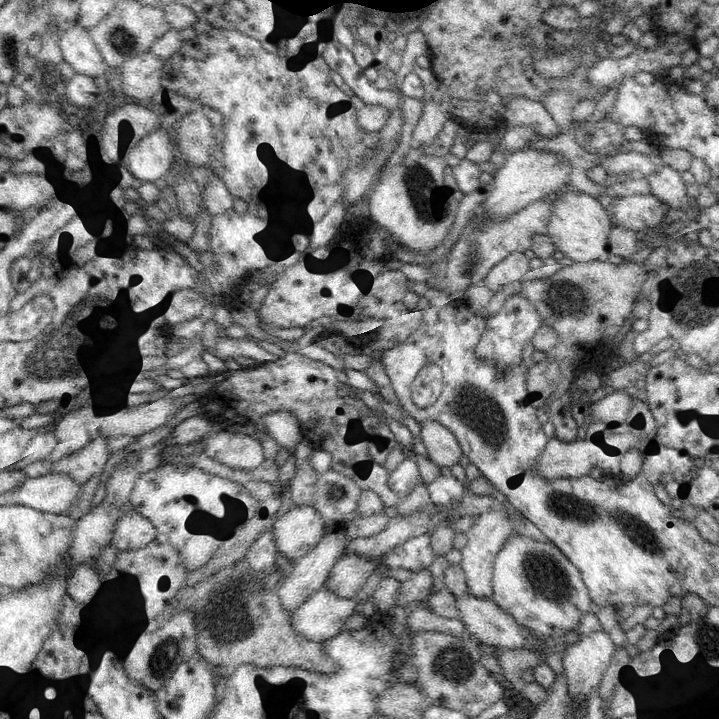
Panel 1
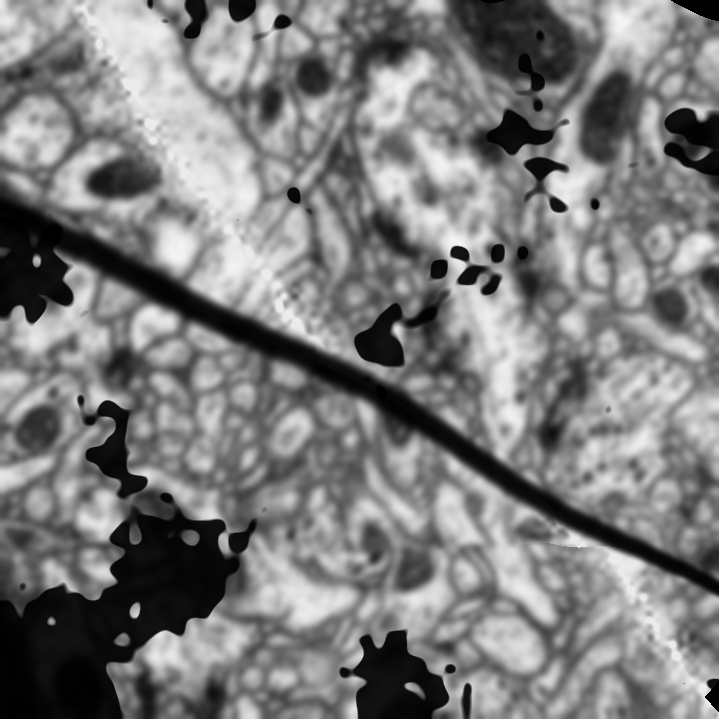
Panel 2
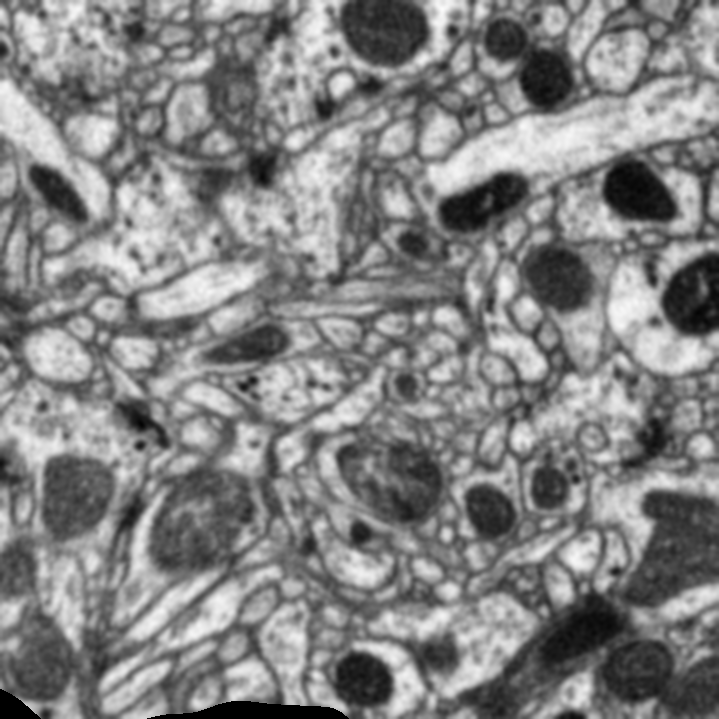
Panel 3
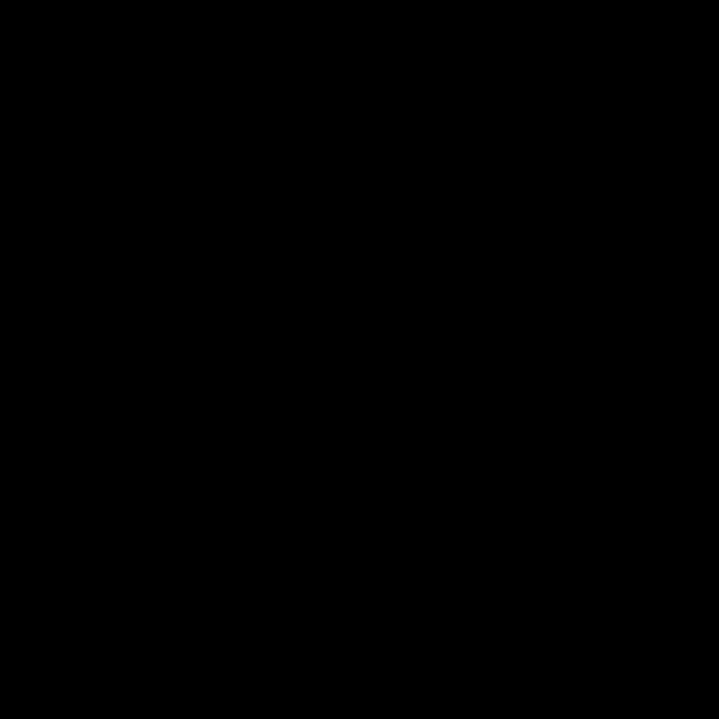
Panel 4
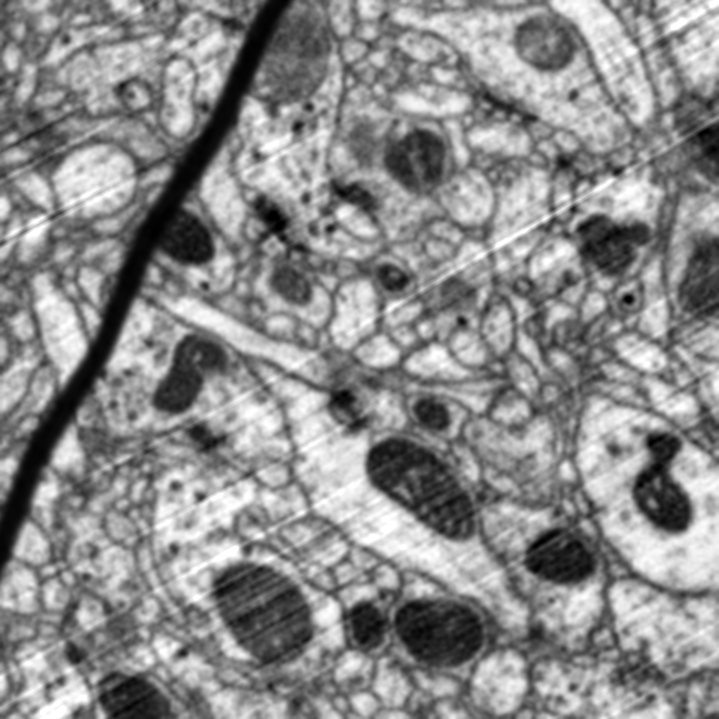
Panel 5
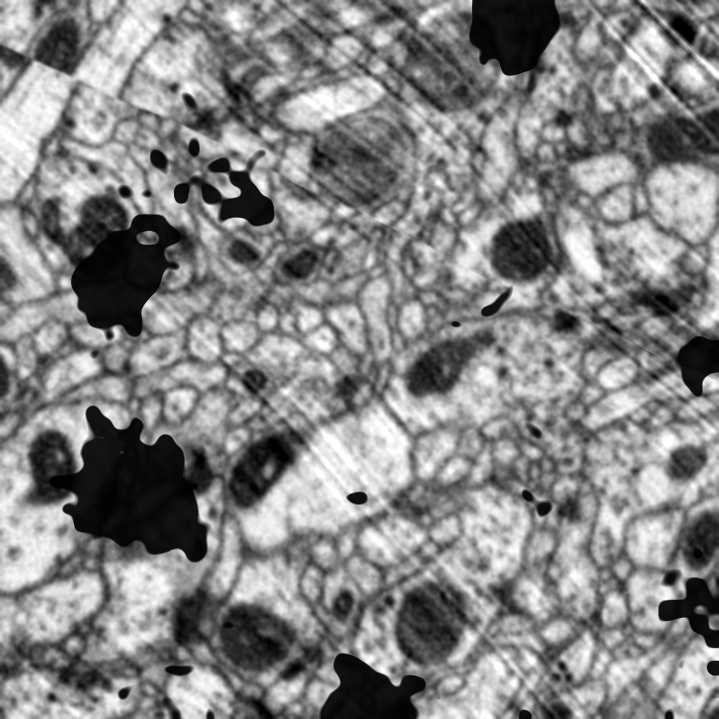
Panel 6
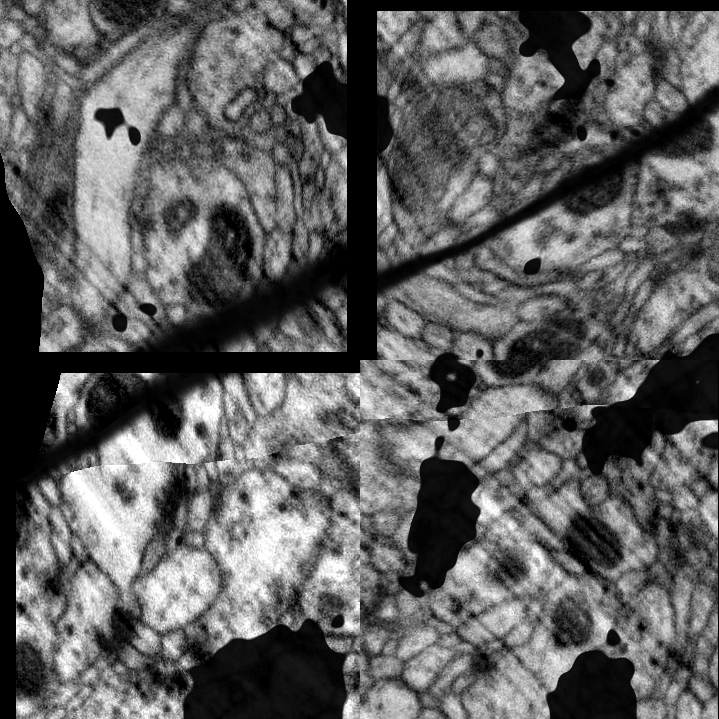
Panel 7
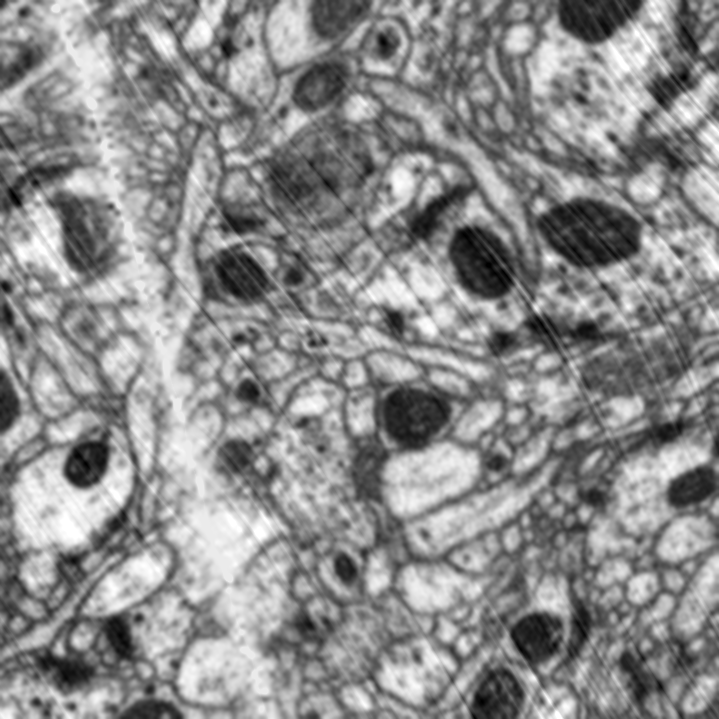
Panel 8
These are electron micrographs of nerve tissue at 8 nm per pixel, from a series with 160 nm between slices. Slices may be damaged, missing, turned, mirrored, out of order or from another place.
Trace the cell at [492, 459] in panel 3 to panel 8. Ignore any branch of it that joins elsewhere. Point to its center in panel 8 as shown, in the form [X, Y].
[208, 422]

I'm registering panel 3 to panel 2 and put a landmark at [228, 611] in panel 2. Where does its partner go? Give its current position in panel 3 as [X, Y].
[340, 476]

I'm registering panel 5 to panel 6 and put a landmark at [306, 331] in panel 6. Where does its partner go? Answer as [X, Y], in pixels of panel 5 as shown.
[388, 347]

